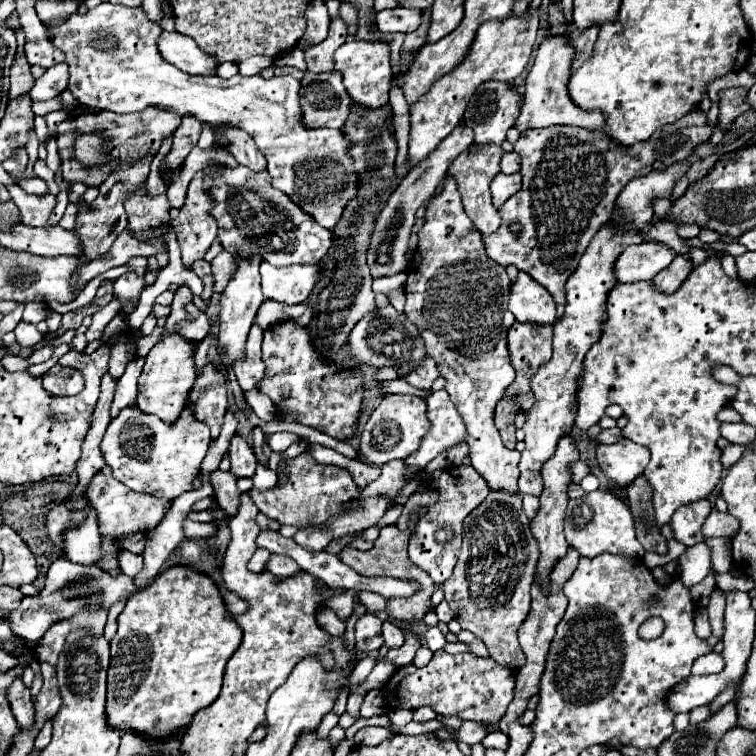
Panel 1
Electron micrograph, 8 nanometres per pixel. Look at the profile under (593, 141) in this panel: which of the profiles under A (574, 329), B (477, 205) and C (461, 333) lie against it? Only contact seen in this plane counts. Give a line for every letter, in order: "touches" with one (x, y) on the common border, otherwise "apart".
A: touches (576, 267)
B: touches (499, 224)
C: touches (488, 255)

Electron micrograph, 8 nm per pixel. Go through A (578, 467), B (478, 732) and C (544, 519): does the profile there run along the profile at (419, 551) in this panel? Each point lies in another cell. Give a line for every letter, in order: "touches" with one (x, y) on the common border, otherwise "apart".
A: apart
B: apart
C: apart

